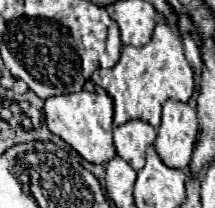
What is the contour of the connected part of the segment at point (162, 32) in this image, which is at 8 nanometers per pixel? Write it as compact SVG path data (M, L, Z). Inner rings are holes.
M158 22L152 34L152 40L142 46L124 46L122 56L114 68L98 68L92 74L92 80L98 82L114 102L114 126L126 124L128 120L144 120L154 128L160 126L160 108L166 100L188 102L194 94L194 72L184 58L184 44L180 36L174 36L174 30Z

